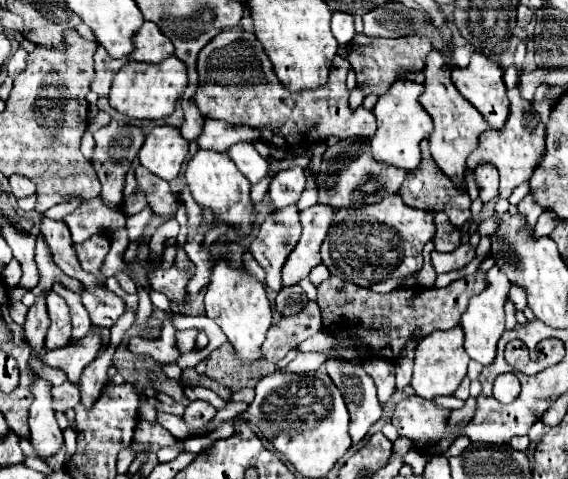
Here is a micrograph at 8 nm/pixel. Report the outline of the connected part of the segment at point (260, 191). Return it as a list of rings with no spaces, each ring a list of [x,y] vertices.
[[[265,176],[260,182],[252,185],[250,197],[254,205],[263,200],[268,191],[269,183],[269,179]]]

